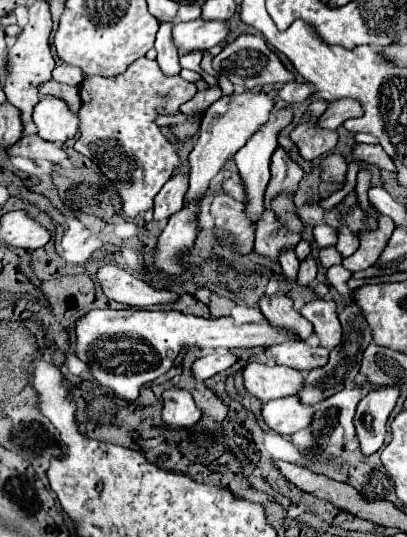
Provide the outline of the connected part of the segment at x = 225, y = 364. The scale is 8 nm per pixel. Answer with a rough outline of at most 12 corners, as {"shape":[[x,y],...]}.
{"shape":[[216,350],[192,364],[192,376],[206,380],[238,358]]}

